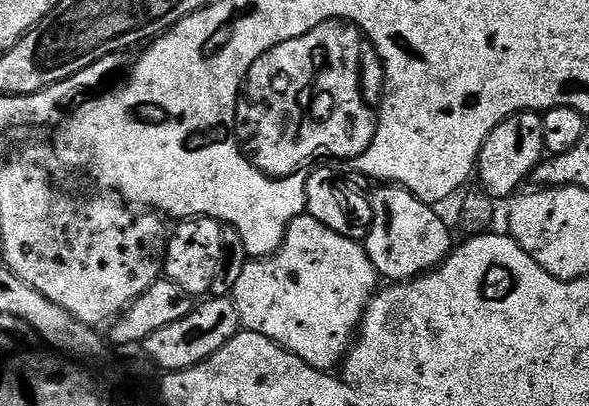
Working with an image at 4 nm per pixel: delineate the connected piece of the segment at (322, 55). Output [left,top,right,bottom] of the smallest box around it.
[245,20,384,178]

